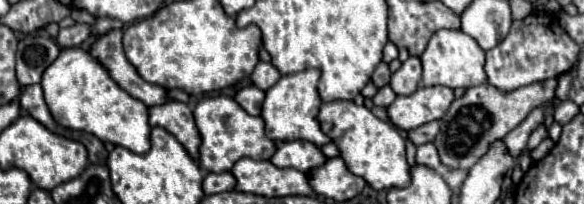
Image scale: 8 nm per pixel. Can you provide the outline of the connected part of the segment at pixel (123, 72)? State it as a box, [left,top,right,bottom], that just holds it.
[91,30,169,108]

